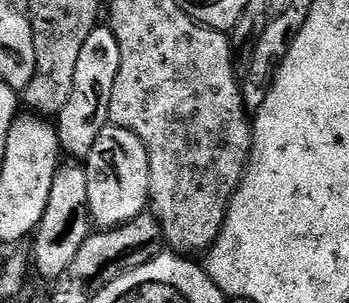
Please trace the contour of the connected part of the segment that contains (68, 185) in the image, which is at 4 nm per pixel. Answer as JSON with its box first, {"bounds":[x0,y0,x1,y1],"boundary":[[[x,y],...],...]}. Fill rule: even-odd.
{"bounds":[30,164,90,283],"boundary":[[[61,164],[53,179],[50,188],[49,203],[46,205],[45,214],[38,223],[34,236],[31,238],[32,253],[30,261],[34,266],[34,273],[45,277],[48,283],[56,281],[66,267],[78,255],[82,243],[86,243],[90,232],[90,218],[88,216],[88,196],[86,195],[86,171],[83,164]]]}

